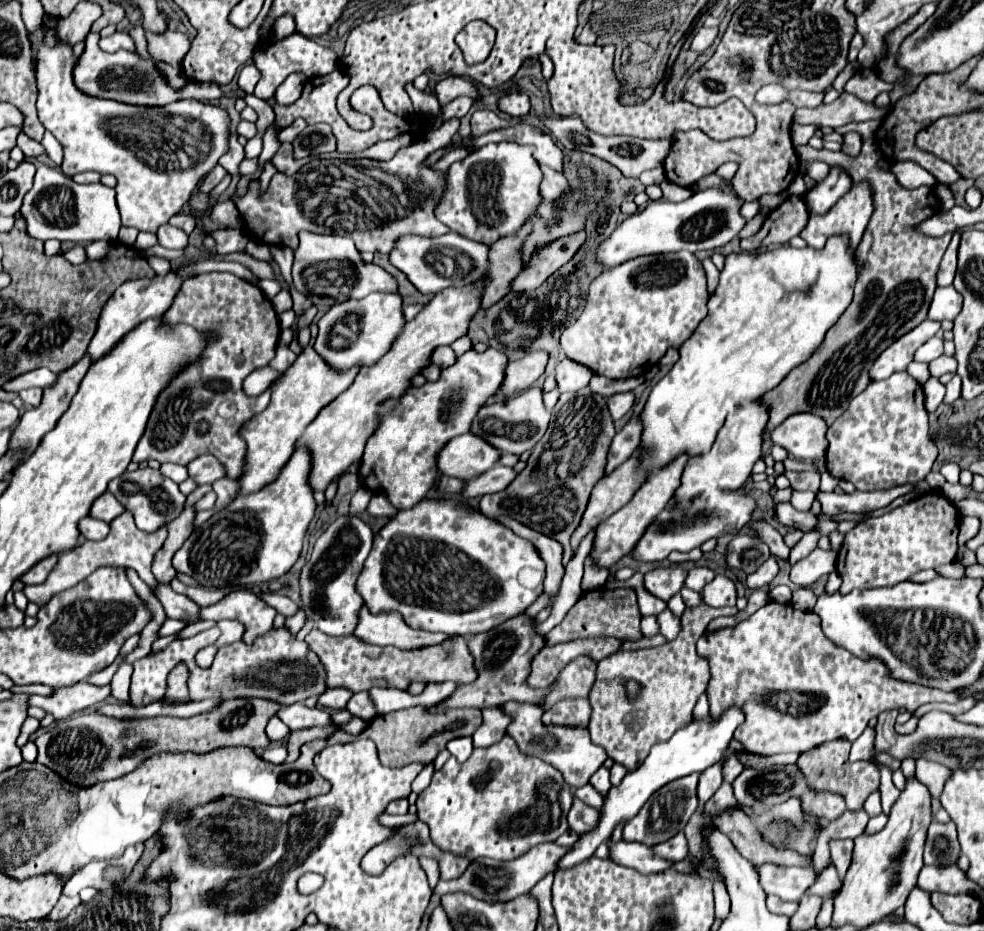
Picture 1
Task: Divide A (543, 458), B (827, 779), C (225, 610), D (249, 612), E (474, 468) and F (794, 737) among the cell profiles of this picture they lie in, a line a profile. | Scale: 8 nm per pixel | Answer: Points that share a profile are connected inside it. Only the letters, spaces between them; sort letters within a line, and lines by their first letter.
A
B
C D
E
F

